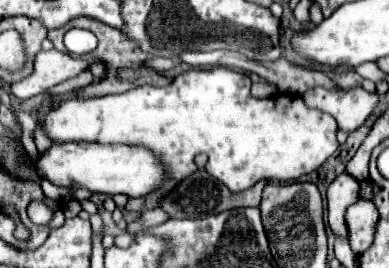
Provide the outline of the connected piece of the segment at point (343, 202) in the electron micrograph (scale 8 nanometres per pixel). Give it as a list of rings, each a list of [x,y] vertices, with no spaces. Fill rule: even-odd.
[[[340,173],[328,187],[326,197],[328,201],[328,223],[330,229],[334,231],[336,237],[340,239],[348,239],[348,227],[346,227],[346,209],[356,203],[356,199],[360,199],[360,183],[348,175],[348,173]]]

